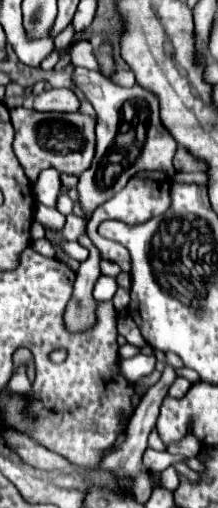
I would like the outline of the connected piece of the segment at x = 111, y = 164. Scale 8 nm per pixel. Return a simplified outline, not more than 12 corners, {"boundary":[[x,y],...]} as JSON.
{"boundary":[[74,67],[98,115],[78,181],[90,217],[138,171],[170,179],[176,141],[158,97]]}

